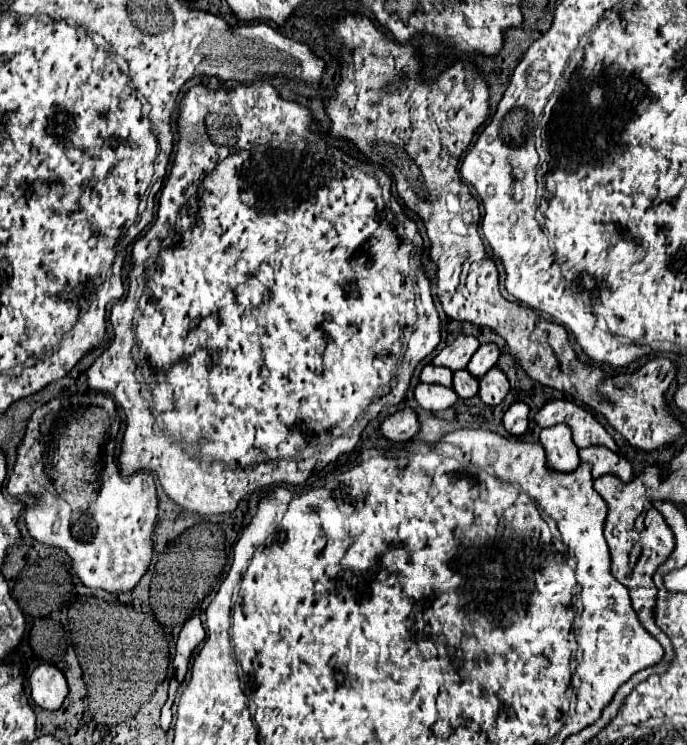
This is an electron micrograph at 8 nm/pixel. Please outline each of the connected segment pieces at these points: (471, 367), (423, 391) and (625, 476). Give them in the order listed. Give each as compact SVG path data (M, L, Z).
M484 343L472 355L472 361L468 363L468 371L474 377L482 377L488 369L492 369L496 365L498 357L500 357L500 347L496 343Z
M418 383L414 389L418 405L426 411L444 411L458 401L458 395L452 387L442 387L438 383Z
M586 447L586 449L580 449L578 453L580 453L582 461L592 465L592 477L612 473L618 479L622 479L624 483L634 479L634 471L632 471L632 465L628 463L628 459L624 455L610 451L608 447Z

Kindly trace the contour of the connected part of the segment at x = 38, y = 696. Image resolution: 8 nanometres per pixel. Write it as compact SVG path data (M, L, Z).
M42 663L30 675L30 697L34 705L56 711L62 707L68 695L68 683L64 673L50 663Z

